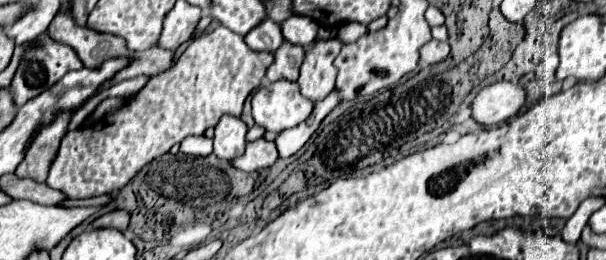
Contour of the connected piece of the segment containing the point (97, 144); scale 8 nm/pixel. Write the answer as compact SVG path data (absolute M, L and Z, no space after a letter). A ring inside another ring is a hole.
M218 27L212 33L202 35L187 47L172 69L164 71L162 75L150 77L146 87L142 87L142 91L136 95L136 99L132 99L132 103L128 103L128 107L106 115L90 127L70 131L64 137L60 151L52 163L48 185L62 191L68 199L98 197L122 189L146 163L164 155L172 145L180 143L188 135L202 135L208 127L214 127L224 113L238 117L248 93L260 85L270 63L272 53L252 51L244 43L244 39L234 31L228 31L228 27Z

